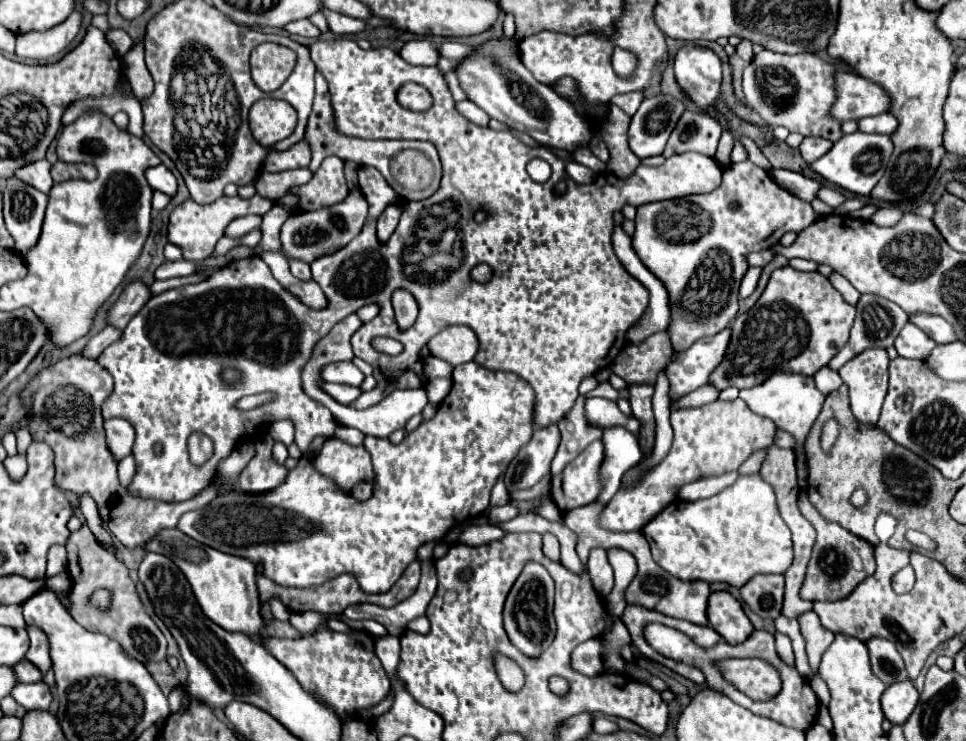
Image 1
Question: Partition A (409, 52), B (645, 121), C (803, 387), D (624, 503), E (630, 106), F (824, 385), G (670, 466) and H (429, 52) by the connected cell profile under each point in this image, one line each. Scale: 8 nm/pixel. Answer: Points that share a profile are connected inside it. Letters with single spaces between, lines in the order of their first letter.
A H
B
C
D G
E
F

